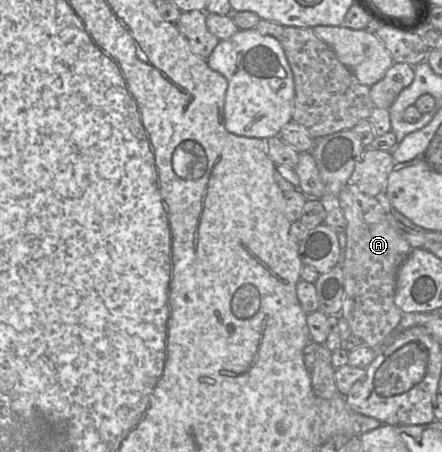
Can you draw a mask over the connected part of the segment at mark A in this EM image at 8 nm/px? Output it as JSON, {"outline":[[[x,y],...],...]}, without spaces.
{"outline":[[[350,182],[340,191],[337,205],[347,221],[341,316],[349,324],[352,335],[362,339],[367,347],[378,350],[402,319],[403,313],[395,304],[397,277],[412,247],[388,220],[391,205],[386,193],[373,197]]]}

